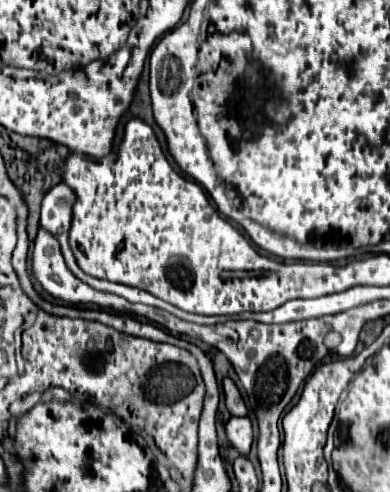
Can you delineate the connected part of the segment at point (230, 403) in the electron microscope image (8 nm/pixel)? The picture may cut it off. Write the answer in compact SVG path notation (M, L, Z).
M223 379L223 391L225 391L225 405L229 409L231 415L247 415L247 407L245 407L245 401L237 389L237 385L233 383L233 379Z

